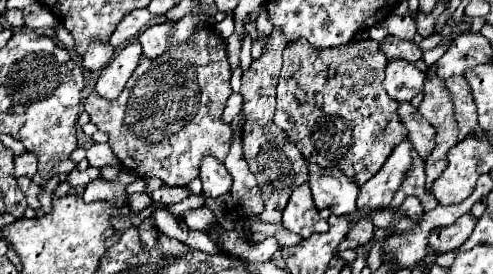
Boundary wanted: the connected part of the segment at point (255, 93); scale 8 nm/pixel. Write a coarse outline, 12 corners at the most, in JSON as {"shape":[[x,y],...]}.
{"shape":[[286,36],[242,74],[244,158],[280,224],[308,162],[272,122]]}

